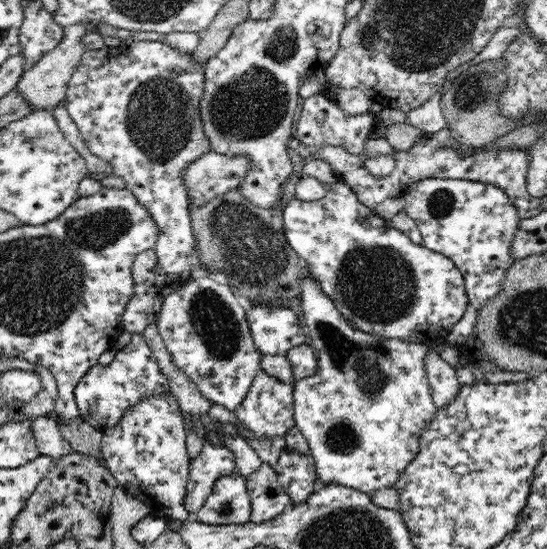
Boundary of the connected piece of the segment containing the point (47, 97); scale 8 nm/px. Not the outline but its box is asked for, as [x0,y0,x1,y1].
[16,24,89,110]

